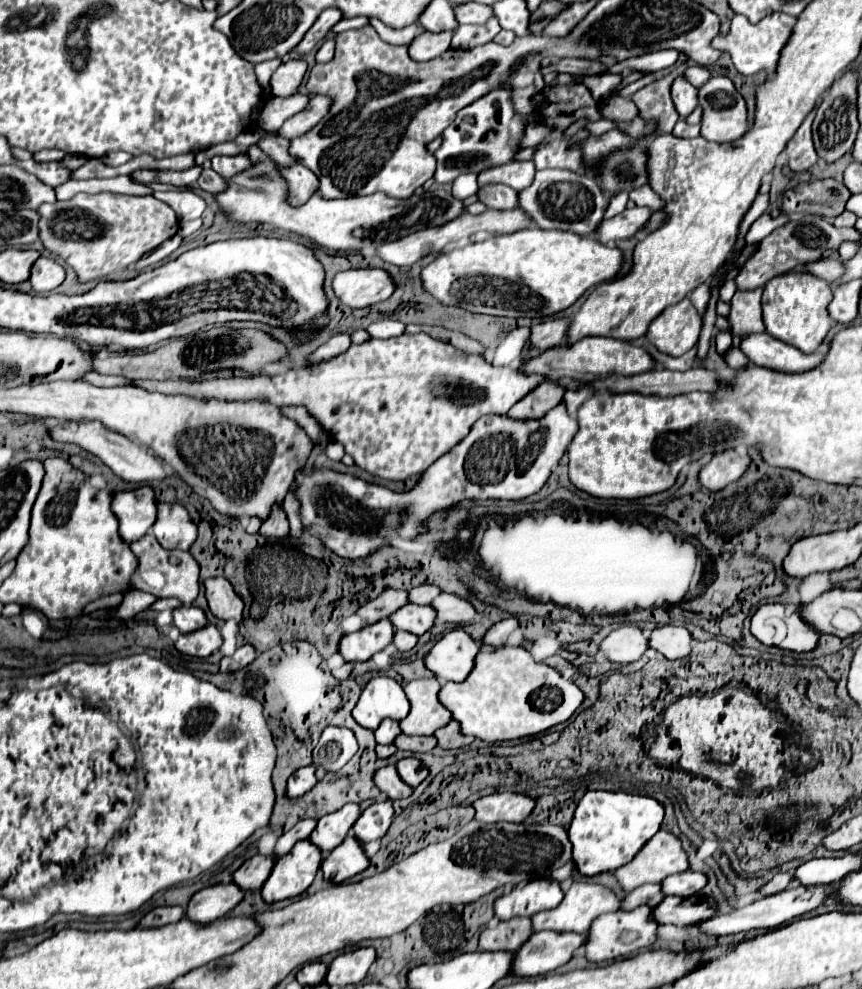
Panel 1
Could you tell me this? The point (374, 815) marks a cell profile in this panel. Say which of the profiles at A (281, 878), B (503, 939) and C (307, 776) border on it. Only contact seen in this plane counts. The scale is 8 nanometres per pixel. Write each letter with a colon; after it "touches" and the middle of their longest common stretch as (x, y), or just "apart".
A: apart
B: apart
C: apart

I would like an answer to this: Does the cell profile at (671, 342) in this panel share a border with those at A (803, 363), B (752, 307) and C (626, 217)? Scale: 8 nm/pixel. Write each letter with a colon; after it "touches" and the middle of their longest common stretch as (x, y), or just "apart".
A: apart
B: apart
C: apart

